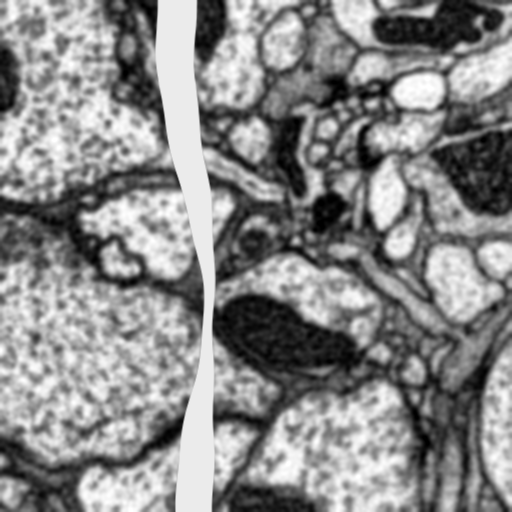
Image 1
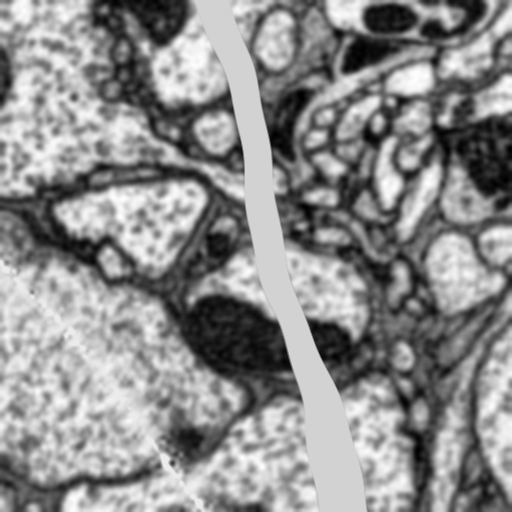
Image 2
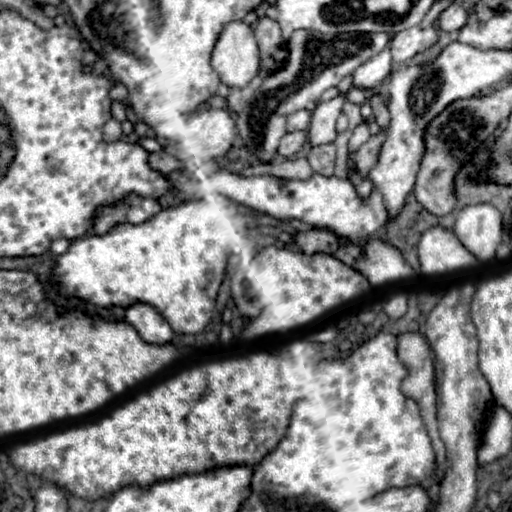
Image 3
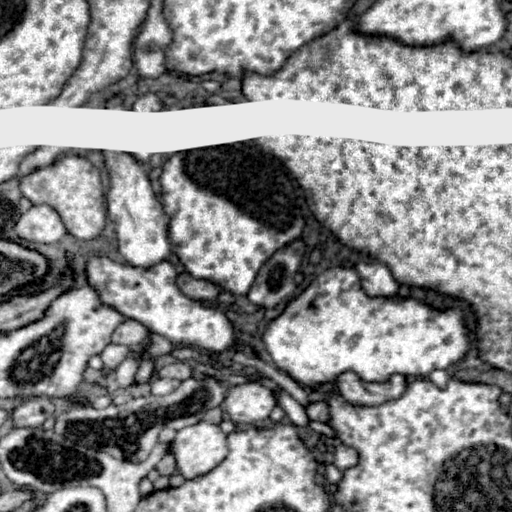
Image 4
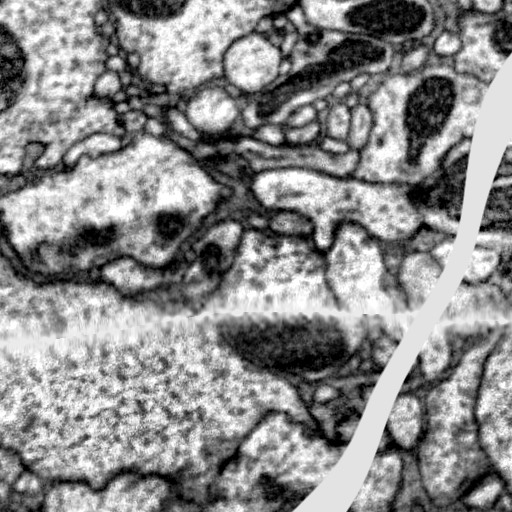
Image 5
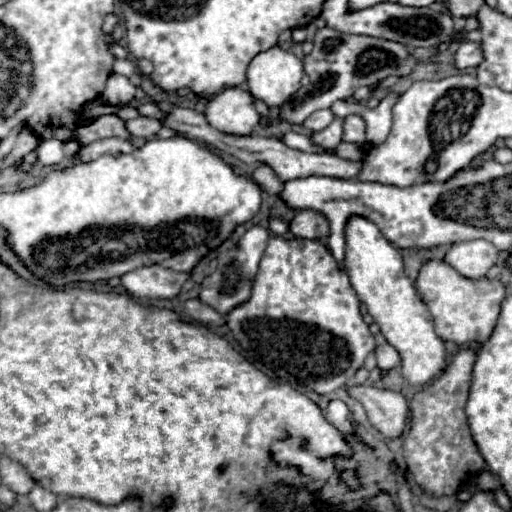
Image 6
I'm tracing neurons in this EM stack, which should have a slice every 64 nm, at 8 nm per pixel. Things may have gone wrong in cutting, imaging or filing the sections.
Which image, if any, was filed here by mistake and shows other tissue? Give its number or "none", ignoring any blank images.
none

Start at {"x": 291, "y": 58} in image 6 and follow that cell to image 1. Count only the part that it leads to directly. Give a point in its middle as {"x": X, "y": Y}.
{"x": 283, "y": 46}

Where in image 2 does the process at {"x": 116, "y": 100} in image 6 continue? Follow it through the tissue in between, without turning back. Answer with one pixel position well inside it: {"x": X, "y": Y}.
{"x": 114, "y": 89}

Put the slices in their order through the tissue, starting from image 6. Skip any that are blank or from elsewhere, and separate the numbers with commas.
6, 5, 4, 3, 2, 1

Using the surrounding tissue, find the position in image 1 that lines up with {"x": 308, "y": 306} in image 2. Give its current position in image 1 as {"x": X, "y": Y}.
{"x": 321, "y": 315}

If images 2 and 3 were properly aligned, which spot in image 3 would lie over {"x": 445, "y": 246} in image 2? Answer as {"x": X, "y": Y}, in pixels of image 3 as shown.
{"x": 432, "y": 243}

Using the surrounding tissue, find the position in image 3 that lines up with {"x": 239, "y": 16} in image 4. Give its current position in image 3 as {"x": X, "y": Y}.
{"x": 343, "y": 433}

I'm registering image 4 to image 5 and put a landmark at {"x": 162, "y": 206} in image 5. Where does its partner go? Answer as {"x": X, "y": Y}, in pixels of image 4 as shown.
{"x": 314, "y": 329}

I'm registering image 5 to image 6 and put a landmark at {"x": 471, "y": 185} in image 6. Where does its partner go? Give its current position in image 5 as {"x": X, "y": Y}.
{"x": 452, "y": 179}

